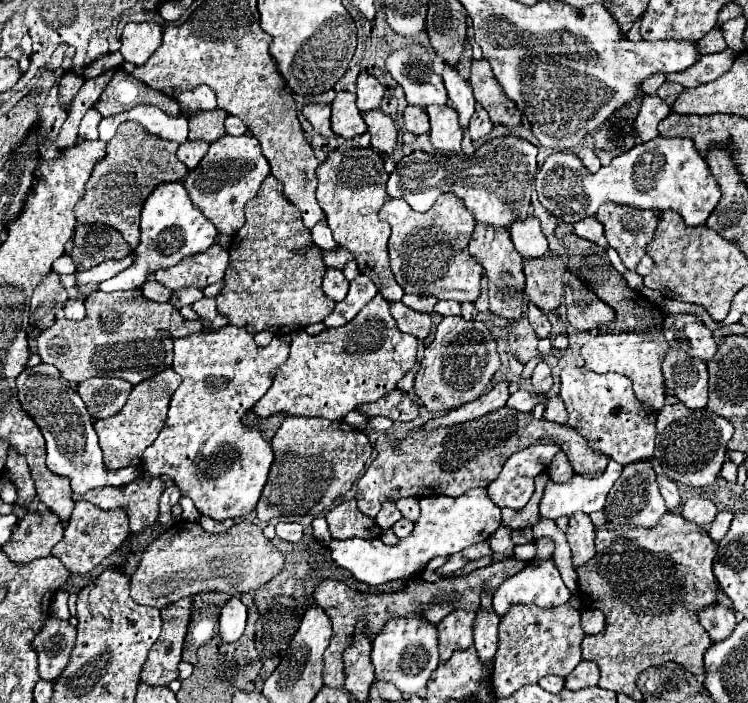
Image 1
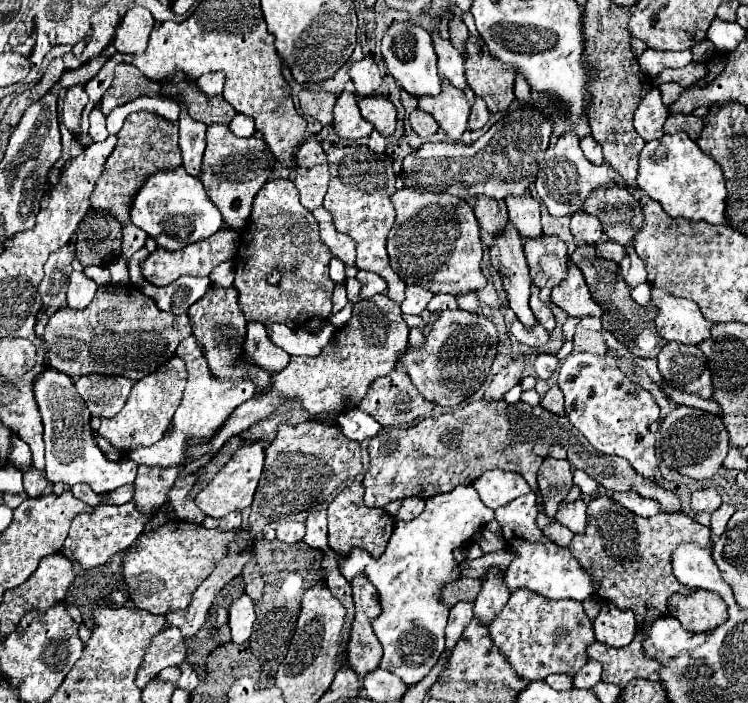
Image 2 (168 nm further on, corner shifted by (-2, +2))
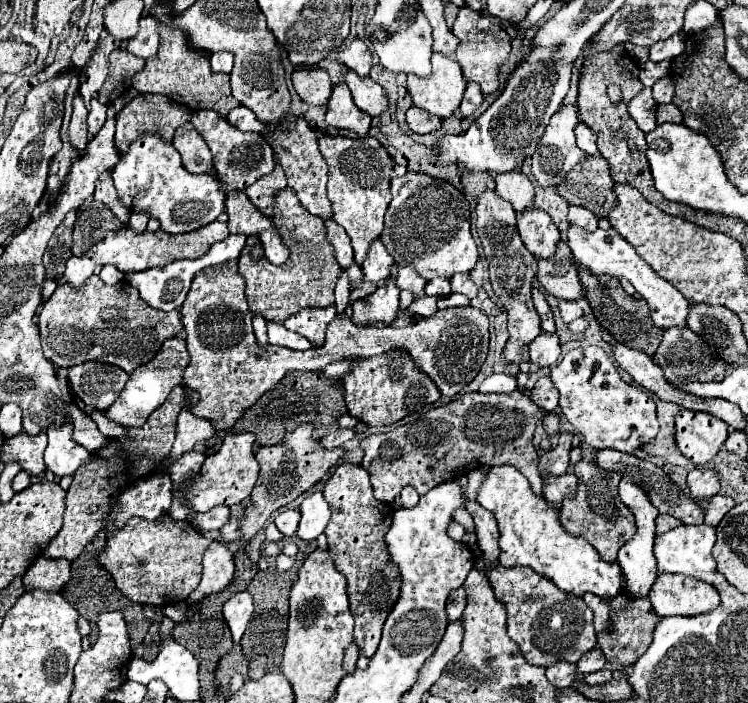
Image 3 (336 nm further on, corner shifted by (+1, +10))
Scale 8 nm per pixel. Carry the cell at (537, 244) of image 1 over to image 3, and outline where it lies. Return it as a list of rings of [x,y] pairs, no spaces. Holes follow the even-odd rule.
[[[511,170],[507,174],[495,176],[495,192],[509,200],[515,212],[523,212],[525,208],[533,206],[533,184],[521,170]]]

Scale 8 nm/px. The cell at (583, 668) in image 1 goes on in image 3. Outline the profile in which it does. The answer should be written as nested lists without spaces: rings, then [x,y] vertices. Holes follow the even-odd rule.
[[[599,646],[589,650],[579,662],[577,662],[577,674],[591,674],[597,670],[603,670],[607,666],[607,660],[603,658],[603,652]]]

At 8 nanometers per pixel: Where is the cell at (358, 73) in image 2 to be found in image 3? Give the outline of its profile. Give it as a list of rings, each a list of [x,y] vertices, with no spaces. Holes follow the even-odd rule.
[[[353,40],[345,50],[337,54],[337,60],[347,68],[355,70],[359,76],[369,76],[371,70],[371,52],[363,40]]]

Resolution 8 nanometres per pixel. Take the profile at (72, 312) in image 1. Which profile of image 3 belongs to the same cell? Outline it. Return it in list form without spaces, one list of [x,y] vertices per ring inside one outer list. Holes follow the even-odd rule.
[[[211,222],[205,228],[193,230],[193,232],[185,232],[185,234],[167,234],[163,230],[157,232],[143,232],[143,234],[135,234],[129,230],[115,230],[111,234],[107,234],[107,238],[103,238],[97,246],[91,246],[91,250],[87,250],[87,254],[81,256],[71,256],[67,260],[67,268],[65,268],[65,282],[69,282],[73,288],[81,288],[83,282],[87,282],[87,278],[93,274],[93,268],[97,265],[111,264],[117,267],[121,272],[139,272],[139,270],[147,270],[153,266],[165,266],[173,260],[183,260],[183,258],[201,258],[211,244],[223,240],[229,236],[227,224],[225,222]]]

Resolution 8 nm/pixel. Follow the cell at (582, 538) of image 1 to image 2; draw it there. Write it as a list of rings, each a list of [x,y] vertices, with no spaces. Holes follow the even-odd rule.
[[[578,498],[576,502],[568,504],[566,508],[558,508],[554,516],[560,524],[570,528],[574,534],[584,534],[586,530],[586,502]]]

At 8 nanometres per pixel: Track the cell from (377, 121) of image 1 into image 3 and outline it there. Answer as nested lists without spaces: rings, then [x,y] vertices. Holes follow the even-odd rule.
[[[347,70],[345,84],[349,86],[355,104],[369,116],[381,116],[381,112],[387,108],[387,96],[383,88],[377,82],[373,82],[369,76],[363,78],[353,70]]]

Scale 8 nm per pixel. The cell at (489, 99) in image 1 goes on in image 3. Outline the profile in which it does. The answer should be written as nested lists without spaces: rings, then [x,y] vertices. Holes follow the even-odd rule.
[[[463,6],[451,26],[451,32],[459,38],[459,46],[457,46],[455,56],[463,68],[463,76],[471,82],[477,82],[485,96],[493,94],[499,86],[499,82],[497,82],[499,66],[507,60],[507,56],[511,52],[511,38],[501,28],[501,22],[497,18],[489,16],[485,10],[475,12],[469,6]]]

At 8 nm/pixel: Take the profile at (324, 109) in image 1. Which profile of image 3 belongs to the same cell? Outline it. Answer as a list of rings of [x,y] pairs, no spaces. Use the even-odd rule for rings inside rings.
[[[299,66],[295,68],[291,80],[293,80],[293,88],[303,98],[303,102],[313,106],[327,104],[331,96],[331,80],[325,70],[315,66]]]

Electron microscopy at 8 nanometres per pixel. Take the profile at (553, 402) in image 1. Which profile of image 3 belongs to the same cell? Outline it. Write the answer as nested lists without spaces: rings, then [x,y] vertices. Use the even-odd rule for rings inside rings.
[[[549,376],[537,380],[537,384],[535,384],[533,390],[531,390],[531,400],[533,400],[541,410],[547,410],[547,412],[555,412],[555,410],[557,410],[559,392],[555,390],[555,386],[553,386],[553,382],[551,382]]]

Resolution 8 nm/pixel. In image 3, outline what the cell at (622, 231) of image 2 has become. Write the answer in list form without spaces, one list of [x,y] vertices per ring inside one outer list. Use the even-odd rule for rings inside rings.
[[[595,154],[583,158],[583,162],[557,186],[557,192],[569,204],[579,204],[603,218],[615,206],[613,184],[607,160]]]

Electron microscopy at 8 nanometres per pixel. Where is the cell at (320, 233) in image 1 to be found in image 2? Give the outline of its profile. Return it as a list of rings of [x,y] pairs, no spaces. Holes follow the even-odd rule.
[[[332,258],[330,260],[330,278],[334,280],[334,282],[344,282],[346,280],[346,276],[344,276],[344,266],[342,266],[342,260],[338,258]]]

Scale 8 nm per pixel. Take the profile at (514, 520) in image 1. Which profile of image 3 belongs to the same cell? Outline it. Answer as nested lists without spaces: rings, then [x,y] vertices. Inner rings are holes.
[[[561,432],[559,434],[559,444],[555,450],[545,452],[539,462],[539,472],[541,474],[565,474],[569,466],[569,450],[571,450],[571,432]]]

